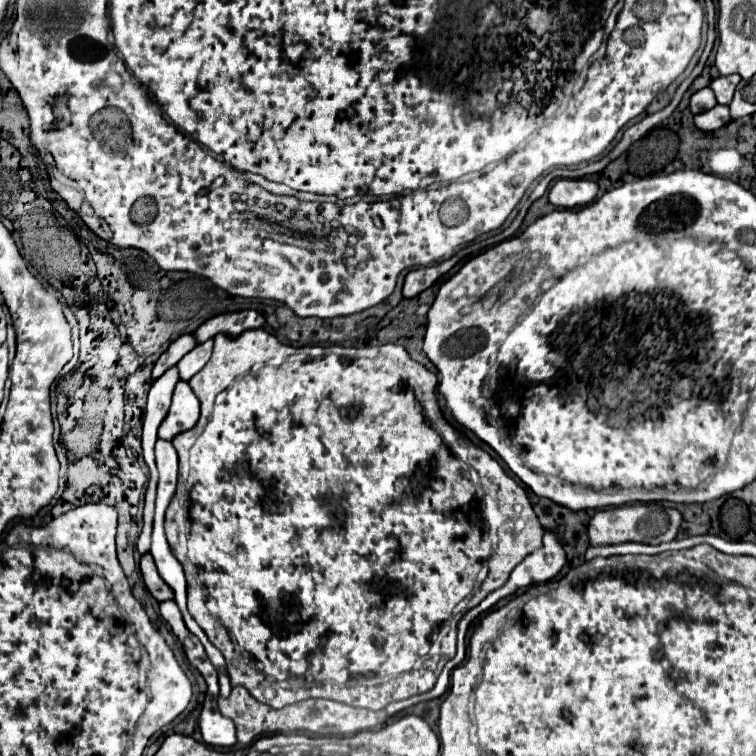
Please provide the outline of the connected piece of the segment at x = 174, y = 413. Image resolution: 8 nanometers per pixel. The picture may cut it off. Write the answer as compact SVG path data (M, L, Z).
M179 382L173 392L173 404L159 428L161 440L173 440L177 434L191 430L199 420L199 400L187 382Z

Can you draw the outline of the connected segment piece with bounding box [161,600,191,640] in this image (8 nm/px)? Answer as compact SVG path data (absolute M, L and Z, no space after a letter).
M167 600L167 602L161 602L161 616L163 620L171 626L171 630L177 634L179 640L185 640L191 636L191 632L187 630L185 622L183 622L183 616L181 616L181 610L177 608L177 604L173 600Z

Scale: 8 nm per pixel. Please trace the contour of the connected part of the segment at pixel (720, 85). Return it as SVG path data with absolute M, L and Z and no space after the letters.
M719 76L717 80L711 82L711 90L715 92L715 98L719 104L729 104L733 100L733 92L737 88L737 84L741 82L741 76Z

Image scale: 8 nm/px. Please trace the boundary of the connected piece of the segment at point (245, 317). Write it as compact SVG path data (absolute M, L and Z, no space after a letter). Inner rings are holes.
M255 310L219 314L219 316L209 318L207 322L203 322L195 330L195 340L197 340L197 344L203 344L205 340L209 340L209 338L213 338L217 334L225 334L229 338L237 338L245 330L255 330L255 328L261 328L263 324L265 324L265 318L259 312L255 312Z

